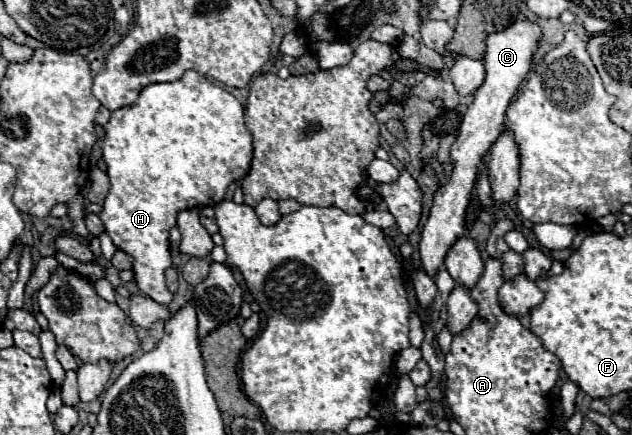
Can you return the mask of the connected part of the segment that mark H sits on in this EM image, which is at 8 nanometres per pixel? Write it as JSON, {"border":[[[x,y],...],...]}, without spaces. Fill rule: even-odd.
{"border":[[[187,71],[173,83],[147,85],[135,105],[111,113],[103,139],[103,159],[107,163],[111,189],[99,217],[115,247],[133,257],[135,281],[143,295],[161,305],[173,301],[173,293],[165,285],[165,269],[171,267],[169,229],[175,225],[177,213],[221,203],[227,187],[249,171],[251,153],[251,133],[243,121],[243,105],[229,91],[213,85],[195,71]]]}

